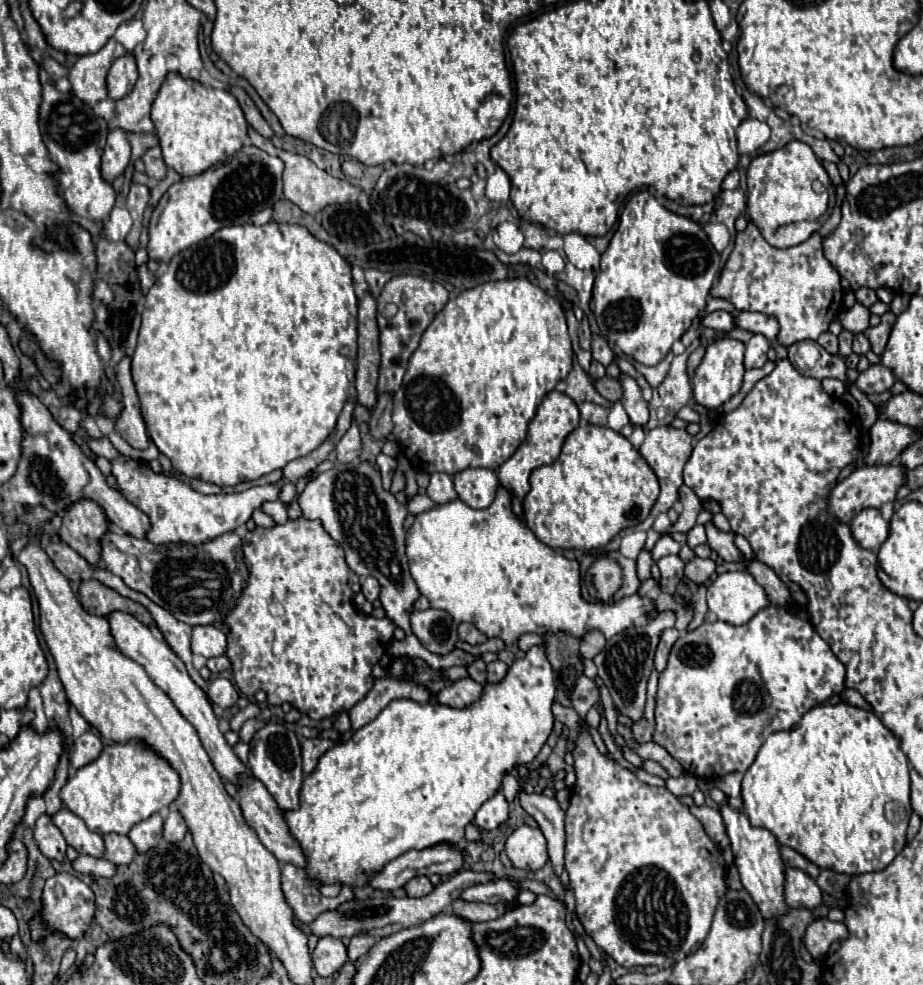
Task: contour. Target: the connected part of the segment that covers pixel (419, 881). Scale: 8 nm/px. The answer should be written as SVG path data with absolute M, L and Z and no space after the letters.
M417 876L417 878L411 878L405 884L405 890L407 890L407 896L421 898L421 896L427 896L433 890L433 884L431 884L431 880L427 876Z

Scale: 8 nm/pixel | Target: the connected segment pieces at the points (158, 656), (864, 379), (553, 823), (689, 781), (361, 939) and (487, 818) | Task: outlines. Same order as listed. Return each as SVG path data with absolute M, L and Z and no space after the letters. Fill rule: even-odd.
M111 612L105 616L109 622L109 632L115 640L115 646L121 650L121 654L125 654L127 658L135 660L137 664L141 664L145 668L145 672L149 674L149 678L171 698L171 702L177 706L177 710L187 718L187 722L197 730L197 736L205 748L205 752L209 754L215 770L227 778L231 784L237 784L237 776L247 772L245 764L235 756L233 748L227 744L225 736L219 730L219 720L213 712L213 706L209 704L209 700L205 698L203 690L189 678L185 664L181 662L181 658L169 648L169 644L157 636L153 636L153 632L139 622L135 616L125 614L125 612Z
M873 364L865 372L859 372L859 376L855 380L855 386L861 392L865 392L867 396L871 396L871 394L887 392L895 384L895 380L897 378L889 368L885 368L883 364Z
M519 790L517 798L519 798L523 810L529 812L537 820L537 824L547 840L547 852L549 852L553 870L557 874L561 874L563 850L565 850L565 830L563 830L565 812L559 808L555 798L549 798L549 796L537 794L537 792L527 794L525 790Z
M683 774L681 778L669 778L667 780L667 788L675 794L675 796L689 796L697 790L697 778L691 774Z
M357 934L357 936L353 936L351 942L349 942L349 946L347 946L349 960L359 960L361 956L365 956L375 942L377 940L375 938L369 938L369 934Z
M497 792L497 794L493 794L493 798L483 802L483 806L477 810L475 824L481 830L495 830L495 828L499 828L499 824L503 824L507 820L507 812L509 812L507 800L505 800L503 792Z

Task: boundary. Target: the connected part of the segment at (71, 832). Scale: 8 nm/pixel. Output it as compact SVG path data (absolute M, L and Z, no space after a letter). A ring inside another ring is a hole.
M63 808L61 812L53 814L53 824L63 832L67 844L73 846L79 854L103 858L103 852L105 852L103 838L99 834L91 832L79 816L75 816L67 808Z

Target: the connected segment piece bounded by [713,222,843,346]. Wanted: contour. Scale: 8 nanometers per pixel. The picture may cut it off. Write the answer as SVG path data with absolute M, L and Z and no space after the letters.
M749 222L745 232L739 232L735 238L735 248L721 272L721 278L717 286L713 288L715 298L727 298L737 310L751 310L761 312L777 318L779 322L779 334L785 336L785 346L791 346L801 340L817 340L819 334L823 334L829 324L839 316L841 312L841 282L839 272L829 264L829 260L823 256L821 250L821 236L813 234L809 240L793 246L793 248L775 248L761 236L759 228Z

